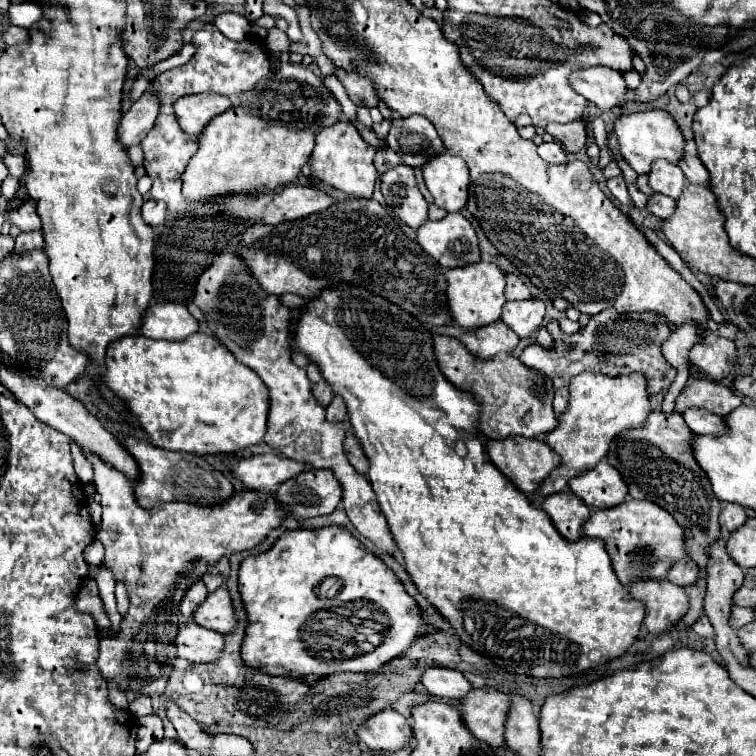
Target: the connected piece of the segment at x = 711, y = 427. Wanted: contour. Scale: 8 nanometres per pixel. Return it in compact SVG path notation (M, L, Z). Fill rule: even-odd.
M688 408L682 412L686 426L694 432L694 434L720 434L724 432L724 420L718 414L712 414L708 410L702 408Z

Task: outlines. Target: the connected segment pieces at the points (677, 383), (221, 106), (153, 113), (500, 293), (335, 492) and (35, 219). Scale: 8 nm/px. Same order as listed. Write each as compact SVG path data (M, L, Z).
M684 324L682 328L678 328L676 332L670 334L670 338L662 344L662 354L664 358L676 366L678 370L678 376L676 380L672 382L672 386L668 388L666 396L664 396L664 402L662 402L662 408L666 414L672 414L674 410L674 398L678 396L678 392L686 386L688 378L690 378L690 364L688 364L688 352L690 348L696 344L696 342L702 339L702 330L698 326L692 326L692 324Z
M190 94L176 100L174 116L186 134L198 136L208 124L208 120L226 112L230 106L230 100L222 94Z
M146 88L146 92L132 104L132 108L120 120L118 134L126 148L140 144L142 138L150 132L154 120L158 118L158 108L160 102L156 100L156 96L152 96L152 90Z
M480 260L476 264L450 268L446 270L446 278L448 278L448 306L450 306L456 326L470 330L470 328L480 328L500 318L502 306L506 302L504 274L494 262Z
M304 470L300 476L280 484L276 498L290 508L296 520L306 520L332 514L342 500L342 488L332 470Z
M24 202L16 210L10 212L10 222L14 222L22 232L40 230L40 216L36 214L36 206L32 202Z

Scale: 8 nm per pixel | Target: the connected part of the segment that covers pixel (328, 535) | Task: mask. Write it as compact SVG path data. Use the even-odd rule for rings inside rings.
M340 526L284 532L268 552L242 560L238 592L248 614L240 658L244 666L268 672L270 676L302 680L306 676L324 678L336 672L374 672L402 654L424 624L420 608L406 594L394 572Z

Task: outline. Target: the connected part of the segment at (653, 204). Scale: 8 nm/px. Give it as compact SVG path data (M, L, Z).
M662 194L648 196L648 202L646 202L648 214L654 214L658 218L666 218L666 214L672 214L674 212L672 208L674 208L674 200L672 198L662 196Z

